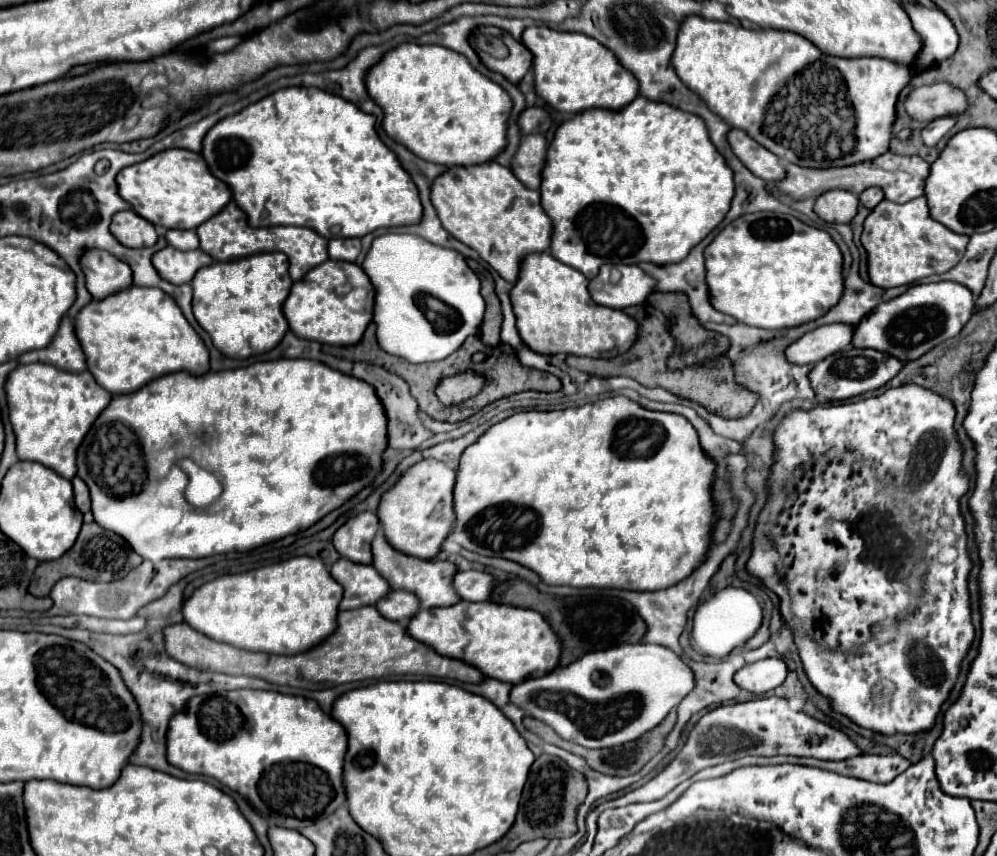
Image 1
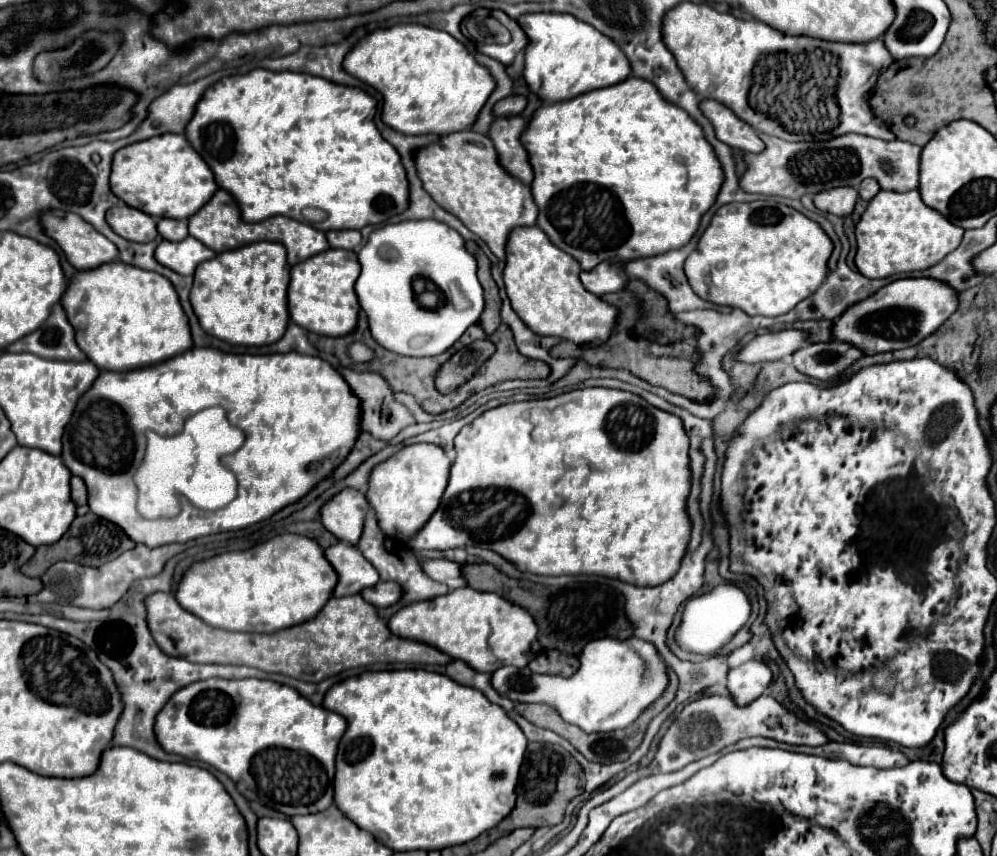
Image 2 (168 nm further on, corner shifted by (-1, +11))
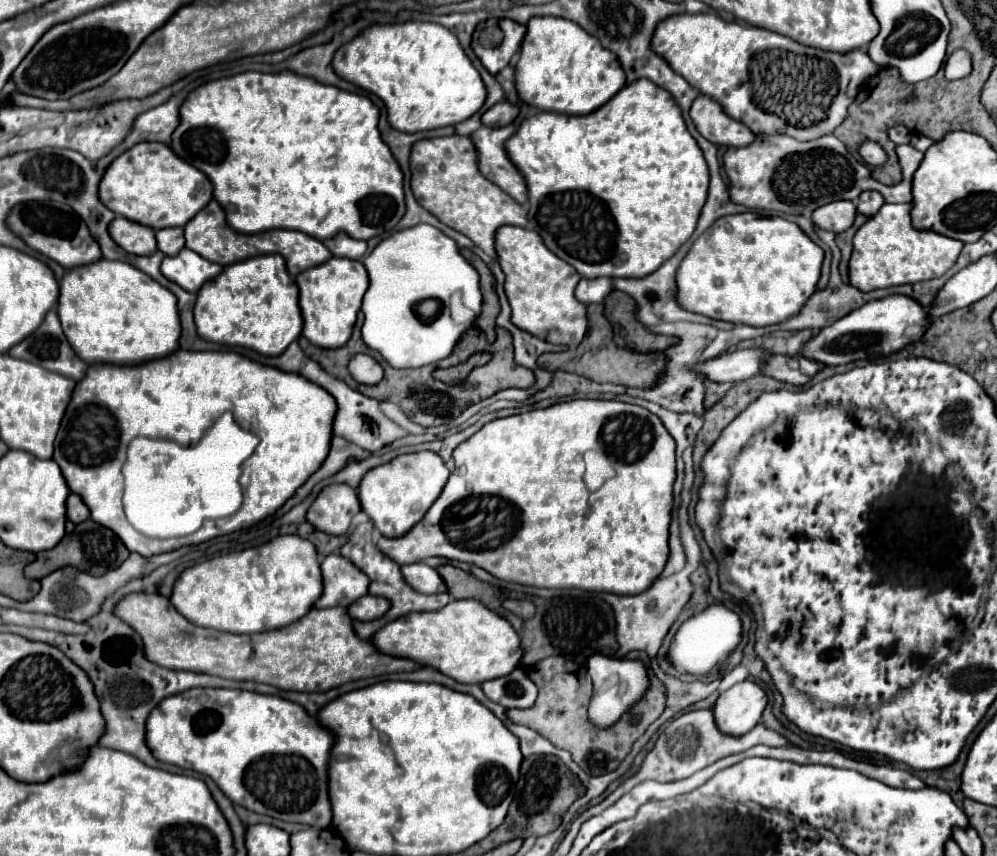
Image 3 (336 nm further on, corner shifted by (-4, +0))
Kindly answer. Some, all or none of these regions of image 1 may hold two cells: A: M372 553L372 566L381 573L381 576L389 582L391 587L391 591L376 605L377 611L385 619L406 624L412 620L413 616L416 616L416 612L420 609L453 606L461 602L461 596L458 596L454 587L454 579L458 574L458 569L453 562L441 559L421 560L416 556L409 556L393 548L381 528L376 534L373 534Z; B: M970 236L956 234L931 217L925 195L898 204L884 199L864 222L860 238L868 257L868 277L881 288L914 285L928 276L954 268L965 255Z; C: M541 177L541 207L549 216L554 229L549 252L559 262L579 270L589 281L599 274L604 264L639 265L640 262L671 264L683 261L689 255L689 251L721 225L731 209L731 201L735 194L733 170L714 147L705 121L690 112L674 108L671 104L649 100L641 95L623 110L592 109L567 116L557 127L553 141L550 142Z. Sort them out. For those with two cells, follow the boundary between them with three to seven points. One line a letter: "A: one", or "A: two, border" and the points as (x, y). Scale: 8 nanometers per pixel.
A: two, border (391, 589), (412, 591), (419, 600), (420, 608)
B: one
C: one

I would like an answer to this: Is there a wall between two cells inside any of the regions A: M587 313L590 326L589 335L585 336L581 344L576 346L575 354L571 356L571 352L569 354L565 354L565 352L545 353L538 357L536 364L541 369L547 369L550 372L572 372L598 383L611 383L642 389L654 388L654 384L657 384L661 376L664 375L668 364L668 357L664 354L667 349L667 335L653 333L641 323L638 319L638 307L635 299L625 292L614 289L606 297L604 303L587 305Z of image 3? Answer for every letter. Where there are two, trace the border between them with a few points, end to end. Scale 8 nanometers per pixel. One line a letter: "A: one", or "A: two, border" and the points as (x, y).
A: two, border (604, 303), (604, 316), (609, 321), (615, 344), (635, 352), (663, 352)

